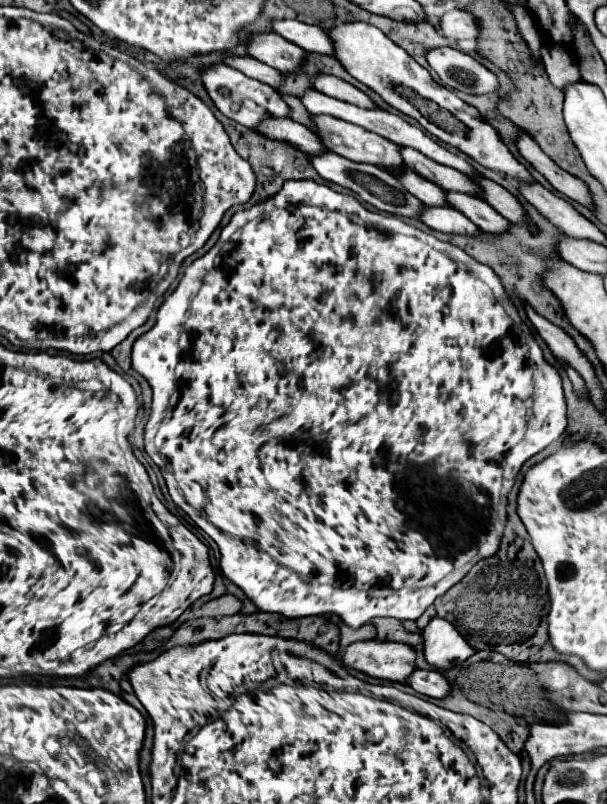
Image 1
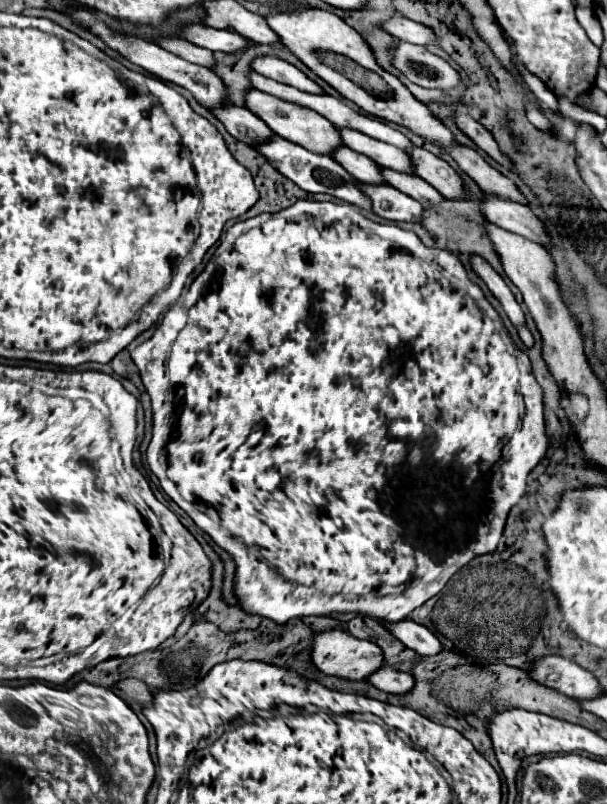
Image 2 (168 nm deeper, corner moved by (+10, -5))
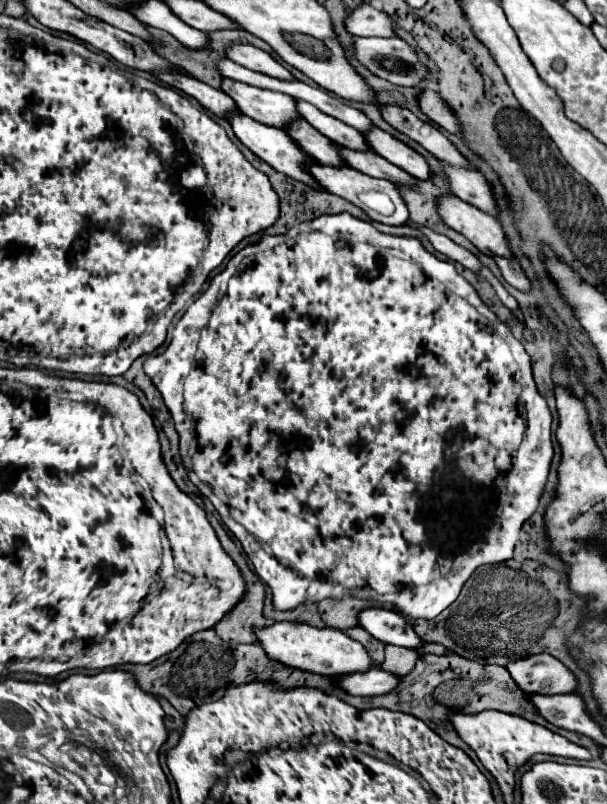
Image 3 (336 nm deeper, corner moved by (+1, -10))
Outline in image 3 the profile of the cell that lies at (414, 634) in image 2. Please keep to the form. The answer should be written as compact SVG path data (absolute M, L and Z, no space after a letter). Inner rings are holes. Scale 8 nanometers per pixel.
M365 609L359 615L359 625L367 629L375 639L389 645L399 645L407 649L421 649L425 645L425 641L415 633L413 625L407 623L403 615L391 609Z

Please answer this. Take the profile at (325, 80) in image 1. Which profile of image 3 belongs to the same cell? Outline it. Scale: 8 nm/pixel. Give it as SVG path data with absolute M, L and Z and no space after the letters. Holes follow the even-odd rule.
M231 45L227 49L227 57L257 73L267 73L279 79L295 79L277 59L273 59L267 51L261 51L253 45Z

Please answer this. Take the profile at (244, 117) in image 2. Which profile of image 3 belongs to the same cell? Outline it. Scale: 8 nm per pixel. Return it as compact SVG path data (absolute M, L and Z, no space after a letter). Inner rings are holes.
M155 71L155 77L165 81L167 85L195 97L207 111L211 111L213 115L217 115L221 119L229 119L229 113L239 111L235 107L235 101L229 95L225 95L221 89L213 89L213 87L205 85L203 81L175 75L175 73L161 73L161 71Z

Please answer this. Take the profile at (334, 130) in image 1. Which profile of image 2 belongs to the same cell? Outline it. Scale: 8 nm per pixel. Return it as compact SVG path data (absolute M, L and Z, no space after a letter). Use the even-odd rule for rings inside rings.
M248 90L246 92L246 108L258 116L262 122L266 122L266 126L270 130L274 130L274 134L290 140L290 142L296 142L300 146L304 146L306 150L310 152L318 152L318 154L330 154L330 150L334 150L334 146L342 144L342 140L338 138L338 130L334 128L334 124L330 124L326 118L322 118L318 112L310 110L310 108L304 108L304 106L298 106L294 102L288 102L288 100L280 100L272 94L266 94L266 92L260 92L260 90Z

